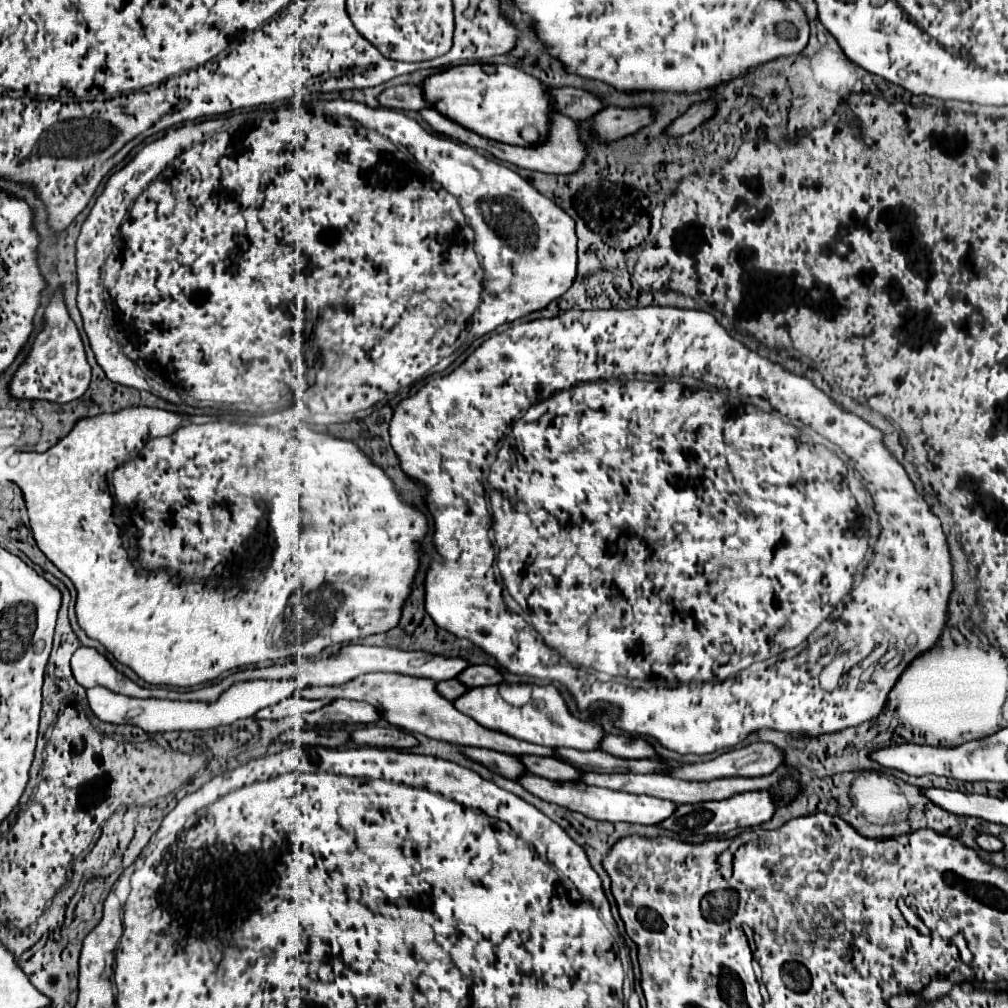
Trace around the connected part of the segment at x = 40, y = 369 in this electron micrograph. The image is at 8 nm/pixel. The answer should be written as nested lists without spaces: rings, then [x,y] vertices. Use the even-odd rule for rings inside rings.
[[[56,295],[52,303],[46,307],[46,327],[36,335],[36,341],[30,349],[28,359],[16,371],[10,393],[18,399],[46,399],[56,403],[68,403],[80,399],[90,385],[90,365],[86,361],[84,345],[78,335],[78,329],[70,315],[66,315],[66,307],[62,307],[62,299]]]

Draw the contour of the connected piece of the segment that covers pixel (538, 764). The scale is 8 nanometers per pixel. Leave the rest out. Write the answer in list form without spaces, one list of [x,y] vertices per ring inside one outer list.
[[[522,755],[518,757],[520,763],[524,765],[524,769],[528,773],[534,773],[534,775],[540,775],[544,779],[570,779],[570,781],[576,781],[580,771],[570,767],[568,763],[562,763],[554,757],[540,757],[540,755]]]

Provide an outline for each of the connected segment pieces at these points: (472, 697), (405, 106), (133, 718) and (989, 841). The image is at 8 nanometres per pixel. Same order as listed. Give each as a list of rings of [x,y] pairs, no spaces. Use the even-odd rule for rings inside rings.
[[[486,685],[486,687],[472,687],[458,699],[454,699],[454,707],[468,717],[476,719],[482,727],[512,735],[516,739],[524,739],[530,743],[546,745],[546,747],[574,747],[580,751],[598,749],[598,739],[604,735],[602,727],[594,721],[580,721],[570,715],[562,695],[554,685],[532,685],[532,697],[526,705],[514,707],[506,703],[500,693],[498,685]]]
[[[400,85],[400,87],[384,89],[378,95],[378,103],[382,107],[396,111],[420,111],[424,107],[430,107],[422,95],[420,85]]]
[[[294,679],[284,681],[244,681],[236,683],[216,703],[202,703],[202,701],[170,701],[170,699],[134,699],[120,693],[112,693],[106,687],[92,687],[86,691],[90,709],[100,721],[114,723],[114,725],[138,725],[146,733],[158,731],[206,731],[220,725],[230,725],[238,719],[246,719],[256,715],[260,709],[280,703],[282,699],[290,697],[292,691],[302,687],[302,683],[294,683]]]
[[[978,835],[978,837],[976,837],[976,843],[978,843],[980,849],[990,851],[990,853],[1002,849],[1002,841],[1000,841],[998,837],[992,837],[992,835]]]

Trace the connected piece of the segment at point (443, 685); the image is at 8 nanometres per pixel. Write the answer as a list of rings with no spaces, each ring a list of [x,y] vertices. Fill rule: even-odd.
[[[446,679],[446,681],[438,681],[438,693],[442,697],[446,697],[448,701],[452,701],[454,697],[458,697],[460,693],[464,693],[468,687],[460,685],[458,679]]]

